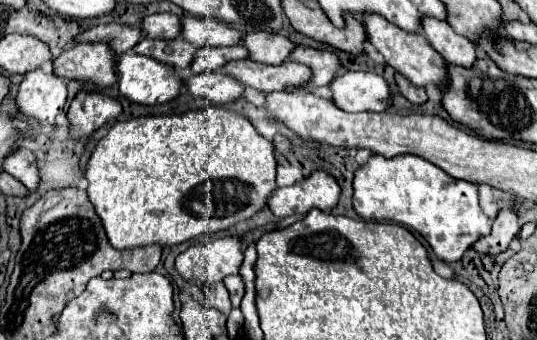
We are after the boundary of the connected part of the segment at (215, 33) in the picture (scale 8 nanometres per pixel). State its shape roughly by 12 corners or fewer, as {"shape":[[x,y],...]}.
{"shape":[[182,18],[196,48],[242,44],[244,34],[212,18]]}

